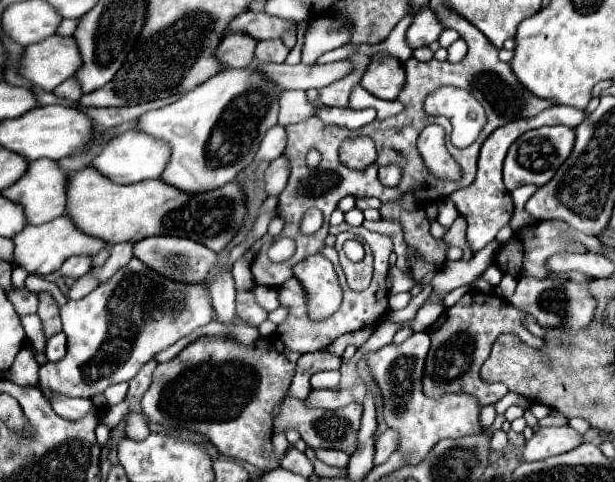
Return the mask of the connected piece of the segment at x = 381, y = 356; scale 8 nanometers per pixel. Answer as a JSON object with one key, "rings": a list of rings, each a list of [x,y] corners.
{"rings":[[[415,332],[403,344],[389,344],[377,352],[367,354],[369,370],[375,376],[385,402],[385,422],[389,428],[399,430],[401,442],[397,451],[403,454],[403,465],[414,466],[425,459],[431,448],[443,438],[461,438],[481,432],[479,412],[481,406],[473,396],[467,394],[447,394],[441,400],[431,400],[421,390],[423,362],[429,352],[427,332]]]}

